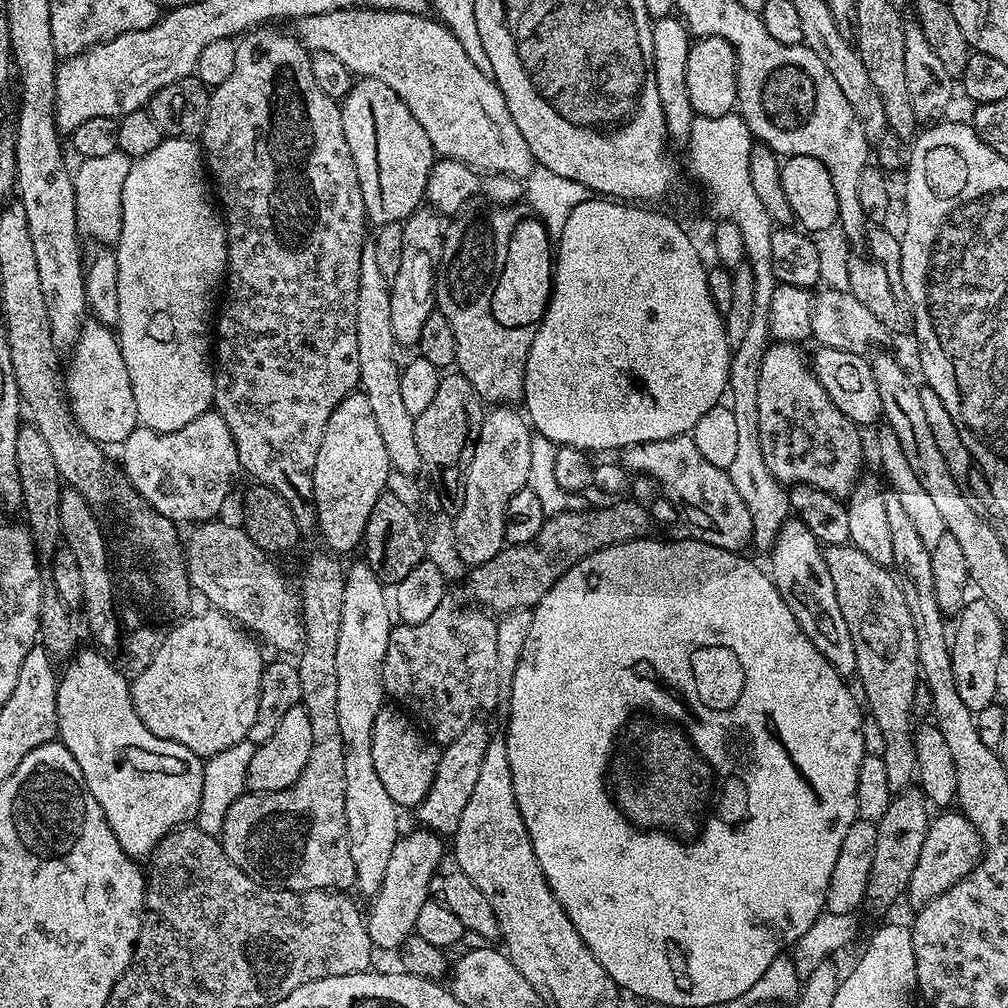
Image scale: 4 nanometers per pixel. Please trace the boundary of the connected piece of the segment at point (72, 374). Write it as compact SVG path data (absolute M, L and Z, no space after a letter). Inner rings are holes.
M95 318L85 319L83 326L80 327L76 345L71 348L67 357L66 401L76 425L101 446L123 445L124 439L138 427L134 390L130 390L130 374L126 374L126 362L122 362L120 341L109 325L102 324Z

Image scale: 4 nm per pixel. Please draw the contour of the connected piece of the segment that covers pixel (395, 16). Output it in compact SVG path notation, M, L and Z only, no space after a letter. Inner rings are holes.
M336 8L333 12L310 14L295 21L294 35L308 49L309 53L334 54L334 58L338 58L338 62L342 62L342 66L351 70L353 77L386 82L386 86L390 86L390 90L394 90L394 94L398 94L398 98L402 98L402 102L406 102L410 114L414 114L414 118L418 118L418 123L422 125L422 130L426 130L426 138L430 138L430 146L437 157L469 164L481 174L515 176L517 178L527 178L532 175L534 167L532 151L530 146L526 146L526 138L522 138L522 130L518 130L514 118L510 118L510 106L506 106L506 98L502 94L502 90L496 85L492 76L482 74L482 70L478 70L478 66L474 66L474 62L470 62L470 54L466 54L466 50L462 50L462 42L458 42L458 38L454 38L452 31L431 15L418 12L395 12L392 8Z

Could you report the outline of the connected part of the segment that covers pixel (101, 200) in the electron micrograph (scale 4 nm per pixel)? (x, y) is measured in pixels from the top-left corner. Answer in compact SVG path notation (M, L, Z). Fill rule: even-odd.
M120 149L105 157L83 159L80 166L73 171L75 188L75 218L77 231L83 237L90 237L95 243L113 245L120 239L122 228L122 188L126 184L126 174L132 169L133 159Z

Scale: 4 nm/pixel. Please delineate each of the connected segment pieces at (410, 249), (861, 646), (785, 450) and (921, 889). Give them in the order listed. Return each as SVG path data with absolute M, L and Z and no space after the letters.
M428 206L417 208L414 215L403 221L402 263L398 274L391 280L390 290L390 326L394 329L397 345L419 345L420 335L426 322L432 317L436 308L436 259L444 249L446 224L441 213Z
M850 542L827 545L824 548L824 558L826 570L830 570L830 578L834 578L838 610L842 610L842 618L846 618L846 626L854 642L855 675L860 676L860 684L864 687L864 696L868 699L867 711L871 720L878 722L878 730L882 730L886 778L890 782L890 790L894 794L901 793L916 780L916 742L911 716L912 703L916 700L916 680L921 679L918 644L914 626L910 622L910 610L906 607L906 598L902 598L902 590L895 575L885 565L866 558L866 554L862 554L862 550L858 550Z
M769 343L758 374L758 434L766 470L779 484L809 484L831 496L847 498L862 475L861 429L822 390L800 344Z
M958 810L941 812L944 812L941 816L933 815L929 819L926 842L922 842L922 854L918 854L917 868L909 880L906 899L914 910L925 908L934 898L950 890L950 886L969 876L980 863L982 841L975 826Z

